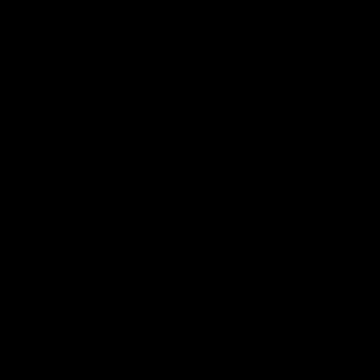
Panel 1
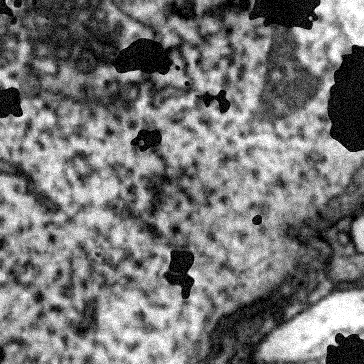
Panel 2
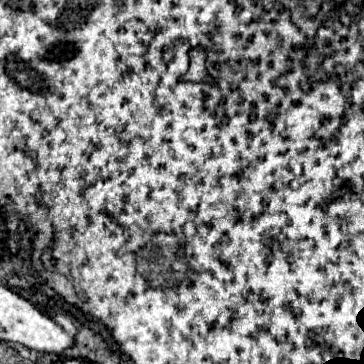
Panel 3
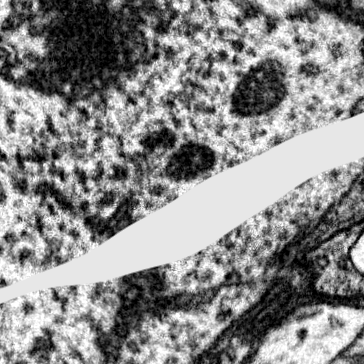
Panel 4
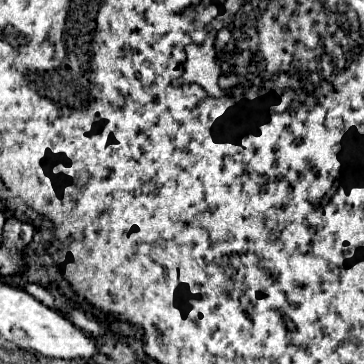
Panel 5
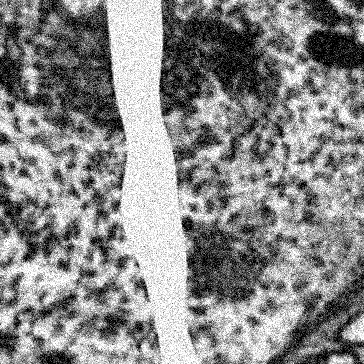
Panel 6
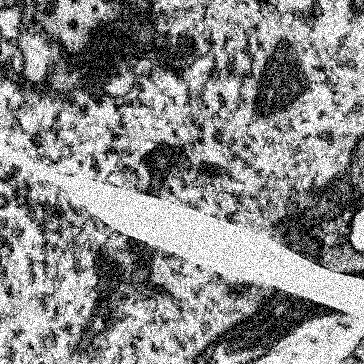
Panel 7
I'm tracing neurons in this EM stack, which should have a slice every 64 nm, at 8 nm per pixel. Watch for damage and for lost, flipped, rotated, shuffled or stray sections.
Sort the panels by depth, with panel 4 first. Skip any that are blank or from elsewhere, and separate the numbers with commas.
4, 7, 2, 5, 3, 6

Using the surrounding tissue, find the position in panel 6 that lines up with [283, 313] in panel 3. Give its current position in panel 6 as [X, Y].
[34, 316]

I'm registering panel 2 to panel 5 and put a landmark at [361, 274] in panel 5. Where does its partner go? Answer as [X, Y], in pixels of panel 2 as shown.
[2, 274]

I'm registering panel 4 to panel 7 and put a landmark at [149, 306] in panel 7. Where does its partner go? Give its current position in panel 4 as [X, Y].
[162, 315]

